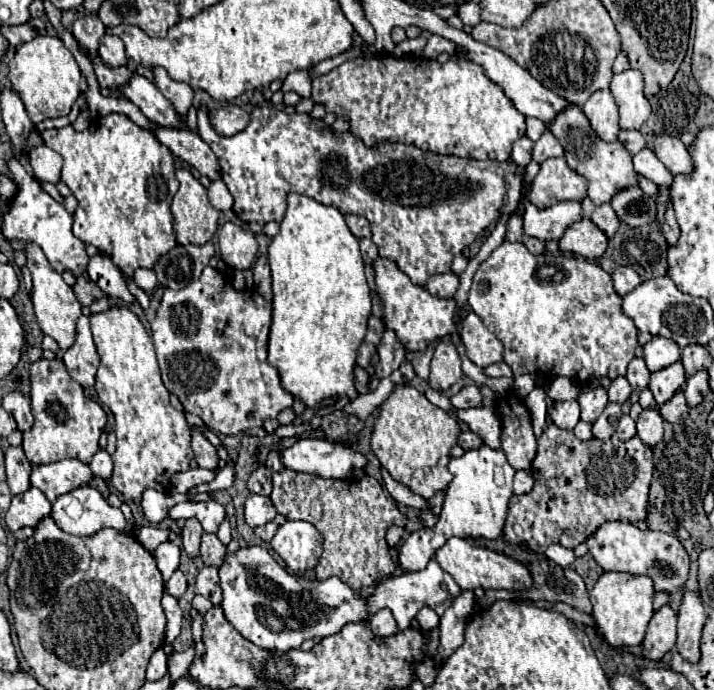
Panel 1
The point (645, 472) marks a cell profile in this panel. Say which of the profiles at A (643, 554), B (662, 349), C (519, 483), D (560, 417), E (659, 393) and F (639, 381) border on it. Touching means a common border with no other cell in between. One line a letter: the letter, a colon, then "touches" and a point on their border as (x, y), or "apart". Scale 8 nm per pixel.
A: touches (607, 522)
B: apart
C: touches (532, 485)
D: touches (560, 426)
E: apart
F: apart

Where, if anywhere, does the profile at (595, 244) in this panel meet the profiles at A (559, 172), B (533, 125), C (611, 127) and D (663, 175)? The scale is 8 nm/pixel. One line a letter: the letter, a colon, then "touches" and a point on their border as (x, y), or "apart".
A: apart
B: apart
C: apart
D: apart

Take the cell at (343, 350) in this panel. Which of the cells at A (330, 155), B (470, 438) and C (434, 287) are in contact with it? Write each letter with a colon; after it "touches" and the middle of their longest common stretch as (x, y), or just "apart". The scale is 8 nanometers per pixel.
A: touches (312, 198)
B: apart
C: apart

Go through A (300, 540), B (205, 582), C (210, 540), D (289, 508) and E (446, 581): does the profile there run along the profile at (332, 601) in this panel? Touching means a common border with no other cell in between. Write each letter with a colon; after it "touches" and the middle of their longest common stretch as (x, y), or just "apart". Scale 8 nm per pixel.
A: touches (295, 571)
B: touches (220, 586)
C: touches (223, 560)
D: touches (340, 580)
E: touches (367, 605)

